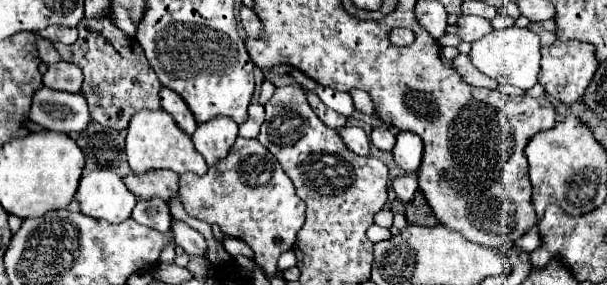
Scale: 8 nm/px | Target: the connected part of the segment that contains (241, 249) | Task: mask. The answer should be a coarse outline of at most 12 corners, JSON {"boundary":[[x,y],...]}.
{"boundary":[[233,237],[223,239],[223,247],[235,257],[253,259],[253,249]]}

